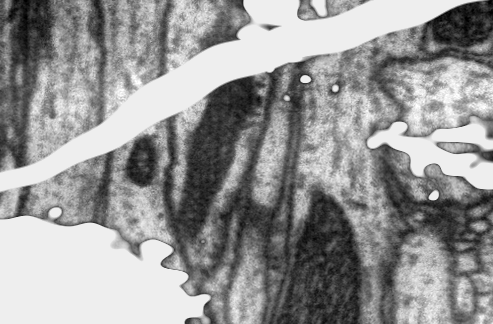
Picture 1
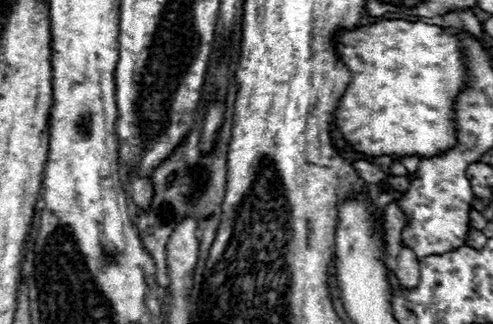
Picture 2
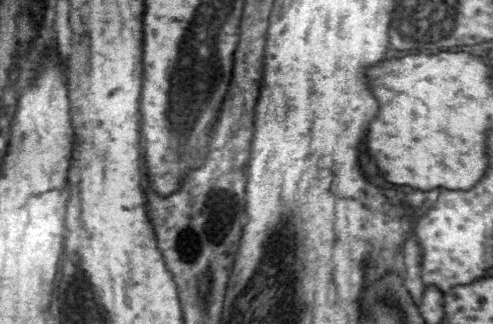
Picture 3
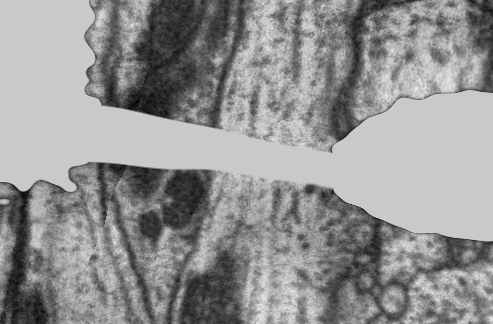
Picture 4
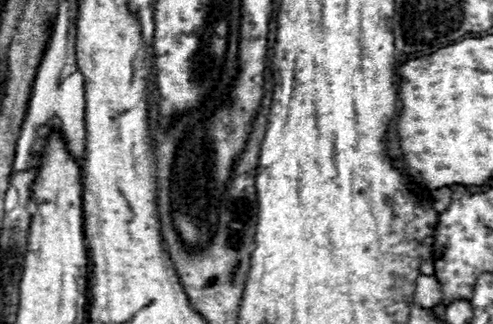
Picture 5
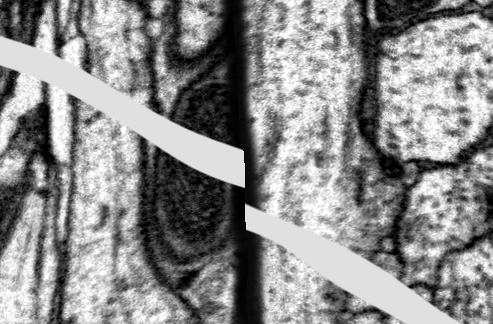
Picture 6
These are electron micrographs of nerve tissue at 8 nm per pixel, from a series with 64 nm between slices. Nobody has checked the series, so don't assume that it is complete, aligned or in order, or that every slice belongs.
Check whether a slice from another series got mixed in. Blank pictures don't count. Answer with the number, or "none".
none

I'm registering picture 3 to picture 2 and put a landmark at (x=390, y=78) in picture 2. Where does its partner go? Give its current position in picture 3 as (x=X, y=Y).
(x=412, y=108)

